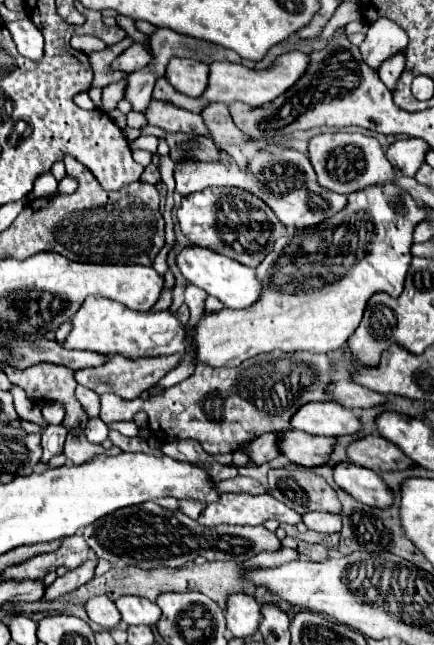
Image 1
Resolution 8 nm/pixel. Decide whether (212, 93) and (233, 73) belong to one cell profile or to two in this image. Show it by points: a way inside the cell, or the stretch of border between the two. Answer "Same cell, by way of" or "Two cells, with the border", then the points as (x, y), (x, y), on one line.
Same cell, by way of (224, 84)

